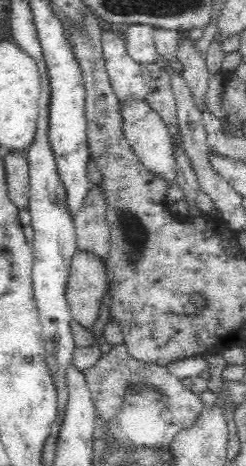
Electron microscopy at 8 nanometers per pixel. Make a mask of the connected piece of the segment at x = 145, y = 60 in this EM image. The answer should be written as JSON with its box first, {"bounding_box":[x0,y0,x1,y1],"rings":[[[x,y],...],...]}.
{"bounding_box":[124,24,157,66],"rings":[[[130,24],[124,30],[125,46],[128,55],[143,66],[154,63],[157,58],[152,26],[148,24]]]}

